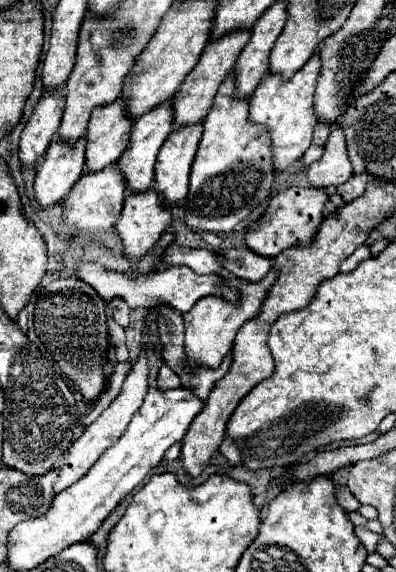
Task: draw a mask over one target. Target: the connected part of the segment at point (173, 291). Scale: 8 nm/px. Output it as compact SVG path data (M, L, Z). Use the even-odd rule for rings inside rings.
M79 261L79 265L75 267L75 277L83 279L85 283L89 283L103 299L113 299L113 297L121 297L125 299L125 303L129 305L129 309L151 309L159 303L171 305L173 309L187 313L199 299L201 295L223 295L225 299L237 303L237 293L229 287L219 285L221 277L217 275L197 275L195 271L191 271L189 267L169 267L165 271L157 271L157 273L145 273L145 275L137 275L137 277L129 277L125 273L119 271L111 271L105 269L99 263L89 263L89 261Z

